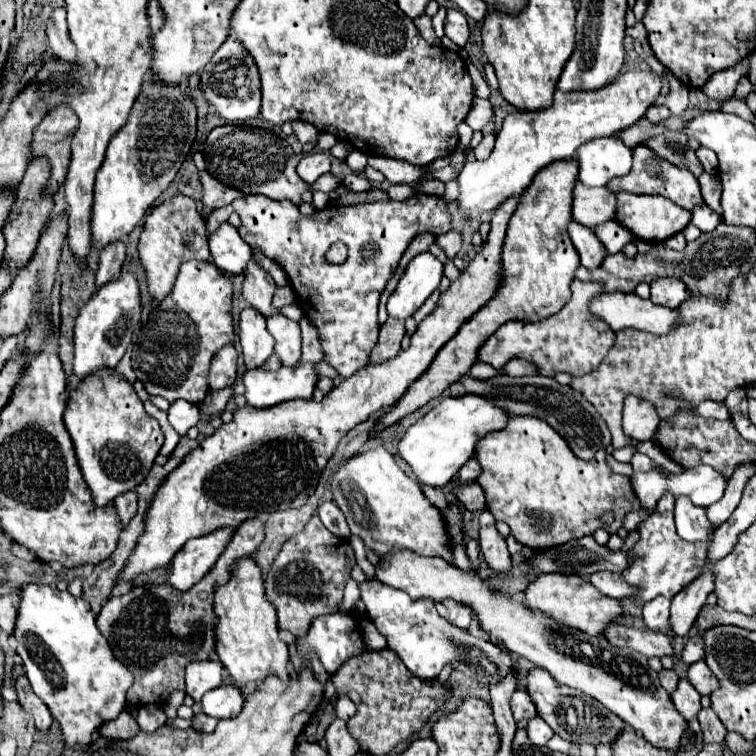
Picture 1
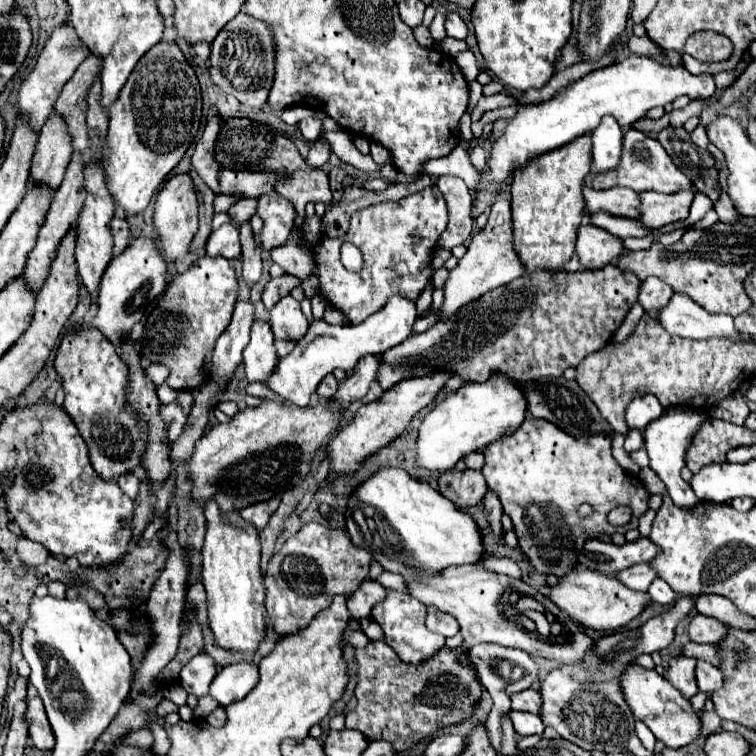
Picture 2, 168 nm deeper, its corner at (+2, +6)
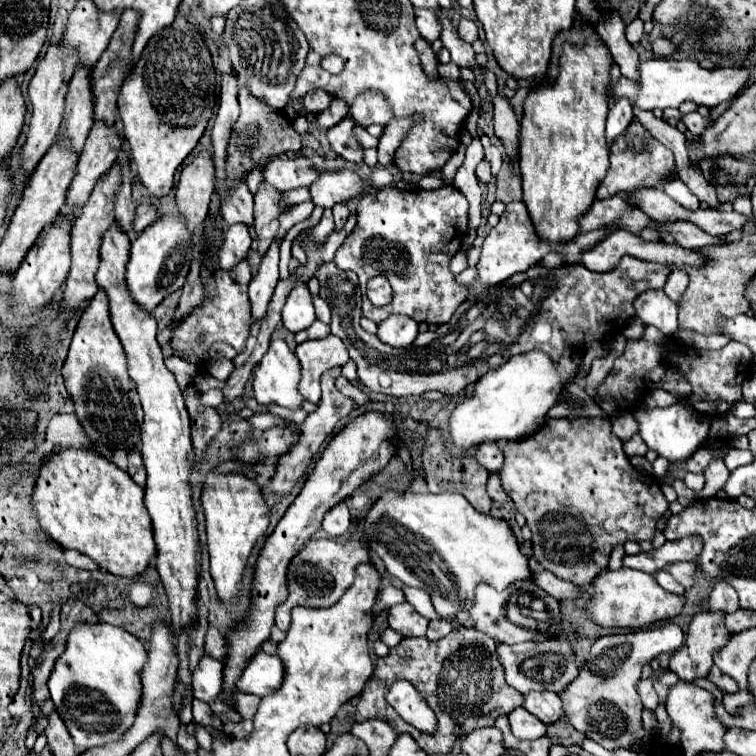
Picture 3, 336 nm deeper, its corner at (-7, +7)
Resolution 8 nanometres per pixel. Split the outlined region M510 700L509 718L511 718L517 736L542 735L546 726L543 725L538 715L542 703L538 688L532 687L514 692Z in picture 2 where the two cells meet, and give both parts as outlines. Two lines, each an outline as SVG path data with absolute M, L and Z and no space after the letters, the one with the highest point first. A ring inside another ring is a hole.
M534 687L520 692L514 692L511 694L510 700L510 710L532 712L533 714L538 714L542 703L538 688Z
M509 711L509 718L517 736L531 736L532 734L542 735L545 727L538 714L532 712Z

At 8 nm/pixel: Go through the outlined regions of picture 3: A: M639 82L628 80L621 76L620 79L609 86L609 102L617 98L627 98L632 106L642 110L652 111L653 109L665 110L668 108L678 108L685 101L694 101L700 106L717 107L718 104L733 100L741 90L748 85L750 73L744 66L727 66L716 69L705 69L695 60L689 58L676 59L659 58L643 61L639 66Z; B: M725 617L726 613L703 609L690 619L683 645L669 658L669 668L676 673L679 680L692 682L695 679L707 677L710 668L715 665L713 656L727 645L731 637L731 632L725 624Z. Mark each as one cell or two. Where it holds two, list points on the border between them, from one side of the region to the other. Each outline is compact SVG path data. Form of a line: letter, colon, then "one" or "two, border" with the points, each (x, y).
A: one
B: one

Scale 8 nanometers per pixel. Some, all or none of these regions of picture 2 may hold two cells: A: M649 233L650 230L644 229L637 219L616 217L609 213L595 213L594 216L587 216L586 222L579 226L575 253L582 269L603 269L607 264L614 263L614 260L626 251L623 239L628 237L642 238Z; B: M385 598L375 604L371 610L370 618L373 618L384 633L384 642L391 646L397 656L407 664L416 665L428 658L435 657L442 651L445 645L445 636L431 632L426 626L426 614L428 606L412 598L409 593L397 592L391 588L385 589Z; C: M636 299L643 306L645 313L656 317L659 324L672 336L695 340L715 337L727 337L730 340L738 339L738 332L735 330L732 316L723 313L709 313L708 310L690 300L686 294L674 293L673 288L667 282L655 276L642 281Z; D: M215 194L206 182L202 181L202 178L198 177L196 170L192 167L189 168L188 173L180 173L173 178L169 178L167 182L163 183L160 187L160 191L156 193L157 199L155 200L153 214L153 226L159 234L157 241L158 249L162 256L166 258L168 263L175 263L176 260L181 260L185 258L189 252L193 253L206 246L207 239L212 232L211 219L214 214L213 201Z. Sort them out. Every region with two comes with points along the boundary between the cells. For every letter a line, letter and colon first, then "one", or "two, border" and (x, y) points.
A: two, border (586, 221), (613, 233), (622, 240)
B: one
C: two, border (673, 292), (668, 302), (655, 313), (656, 316)
D: two, border (188, 173), (192, 180), (197, 200), (198, 226), (189, 248), (190, 251)

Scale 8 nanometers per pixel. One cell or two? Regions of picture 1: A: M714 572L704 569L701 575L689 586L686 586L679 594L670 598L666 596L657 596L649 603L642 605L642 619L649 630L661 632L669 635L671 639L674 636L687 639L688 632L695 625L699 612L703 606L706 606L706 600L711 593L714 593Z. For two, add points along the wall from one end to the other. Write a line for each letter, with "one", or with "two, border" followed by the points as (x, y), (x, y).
A: two, border (671, 598), (669, 600), (668, 626), (674, 635)

